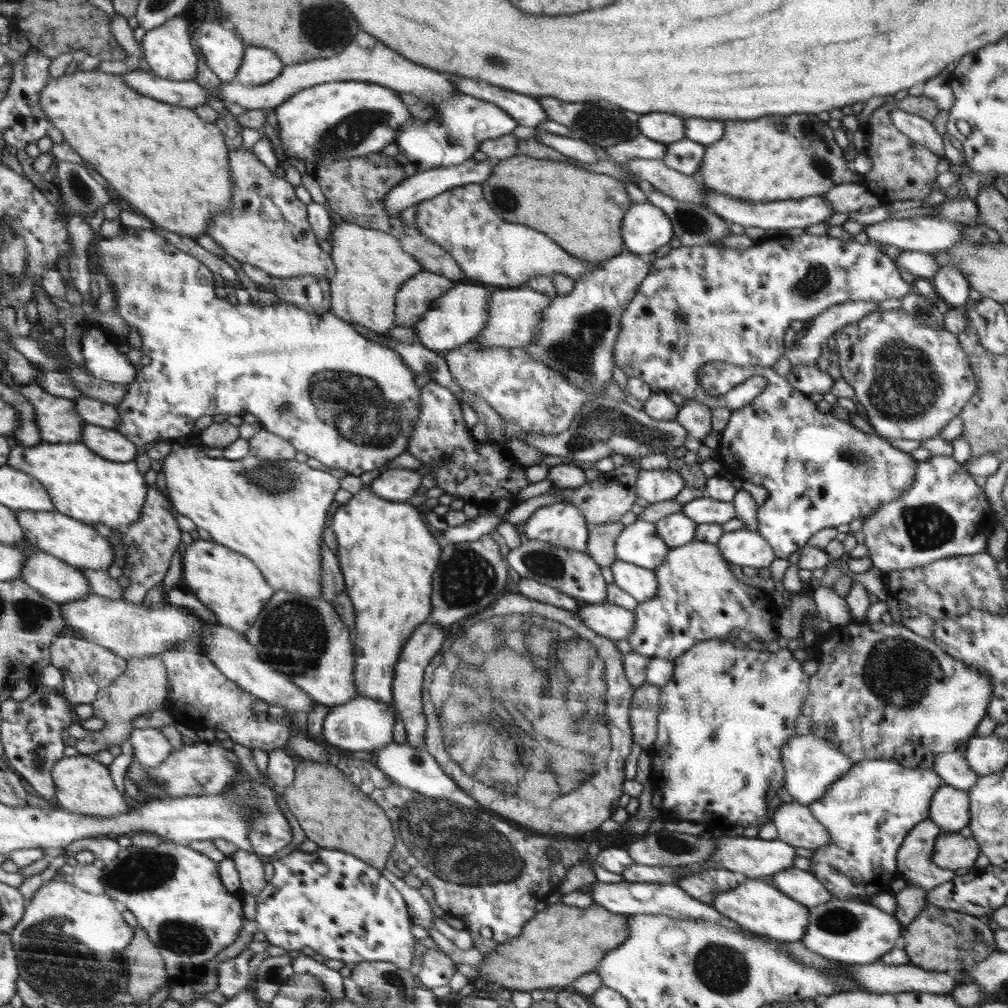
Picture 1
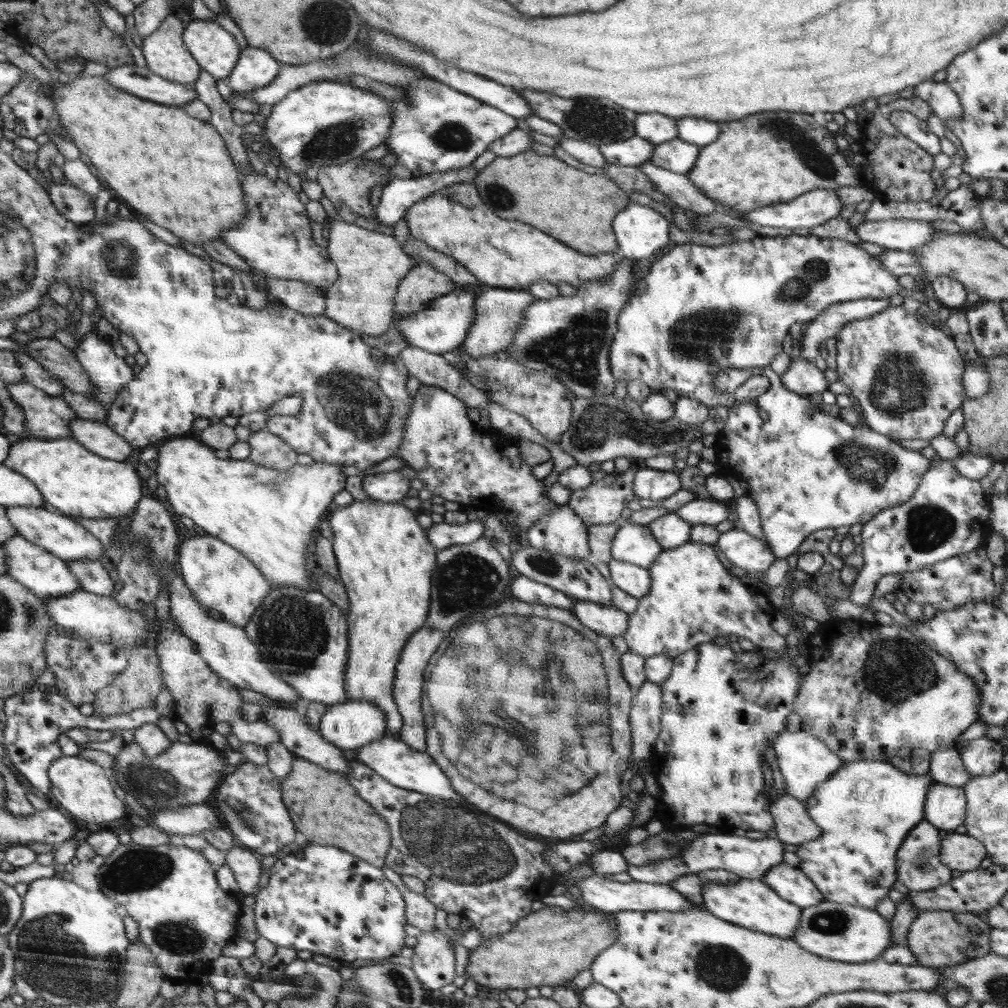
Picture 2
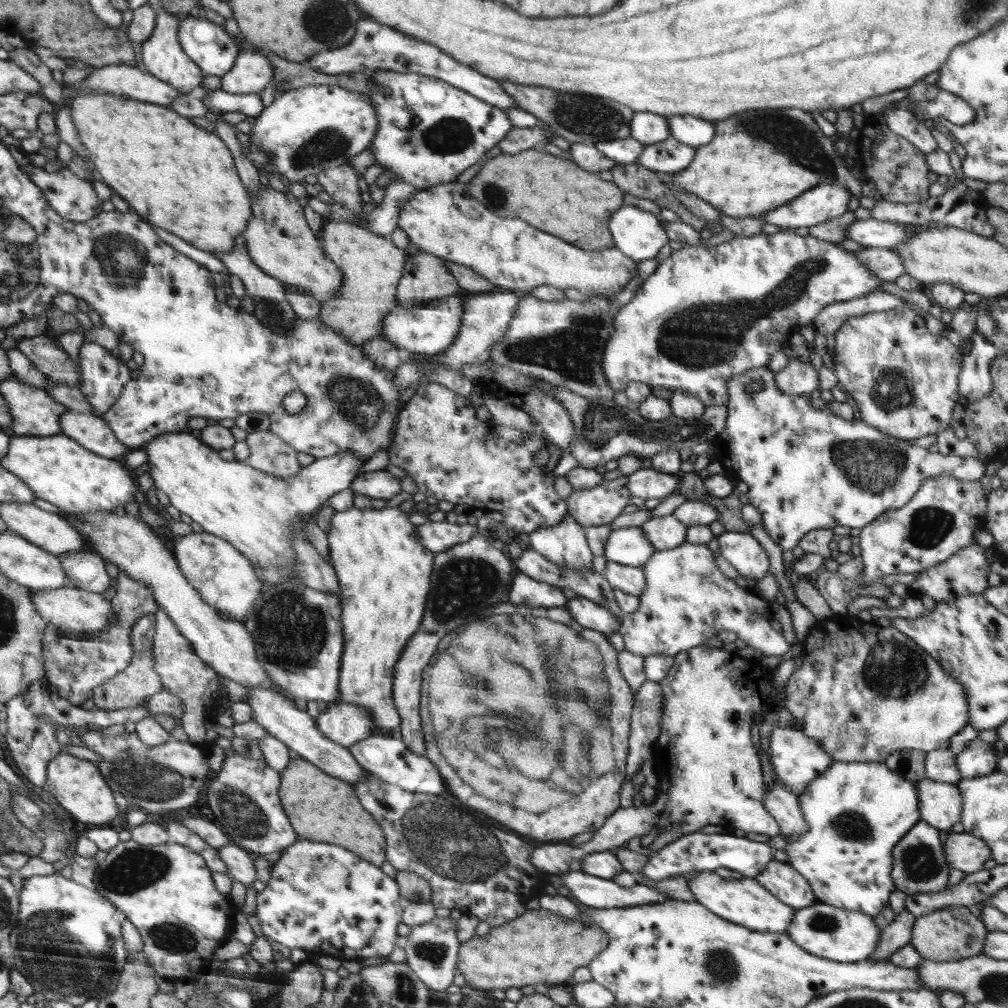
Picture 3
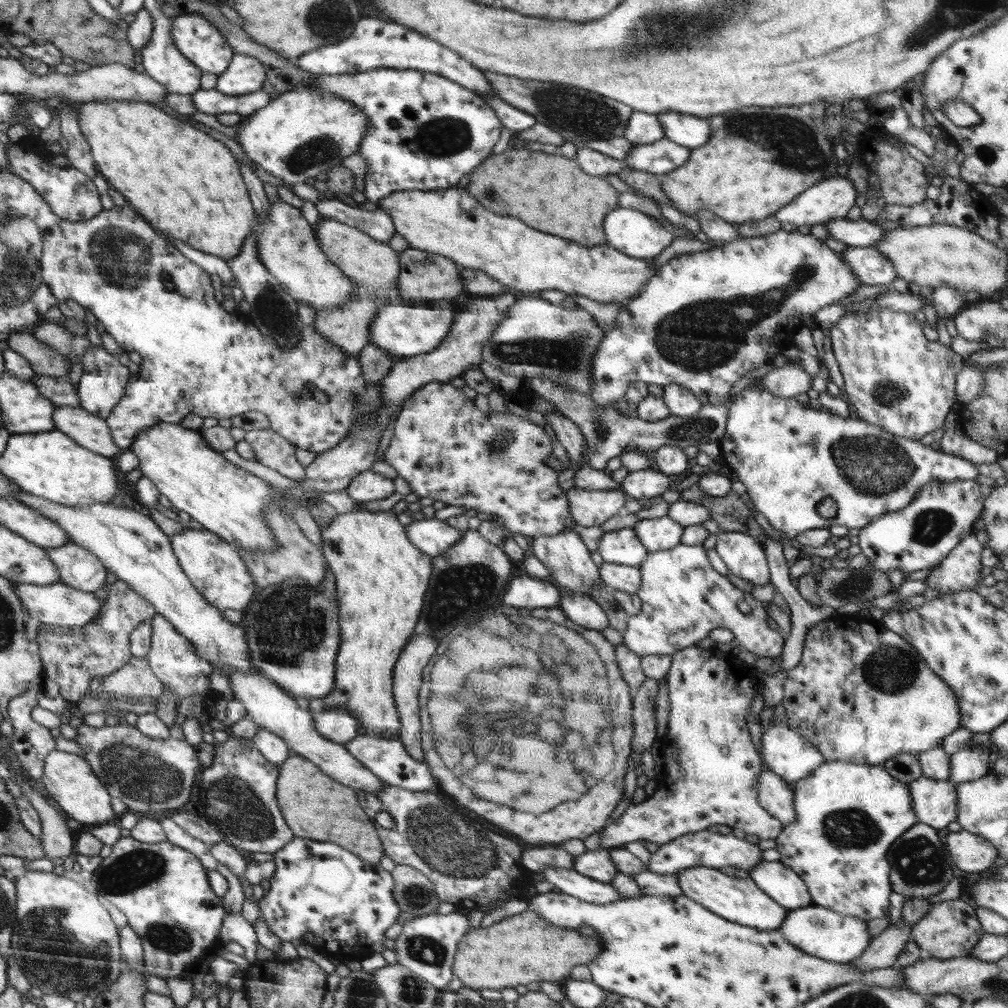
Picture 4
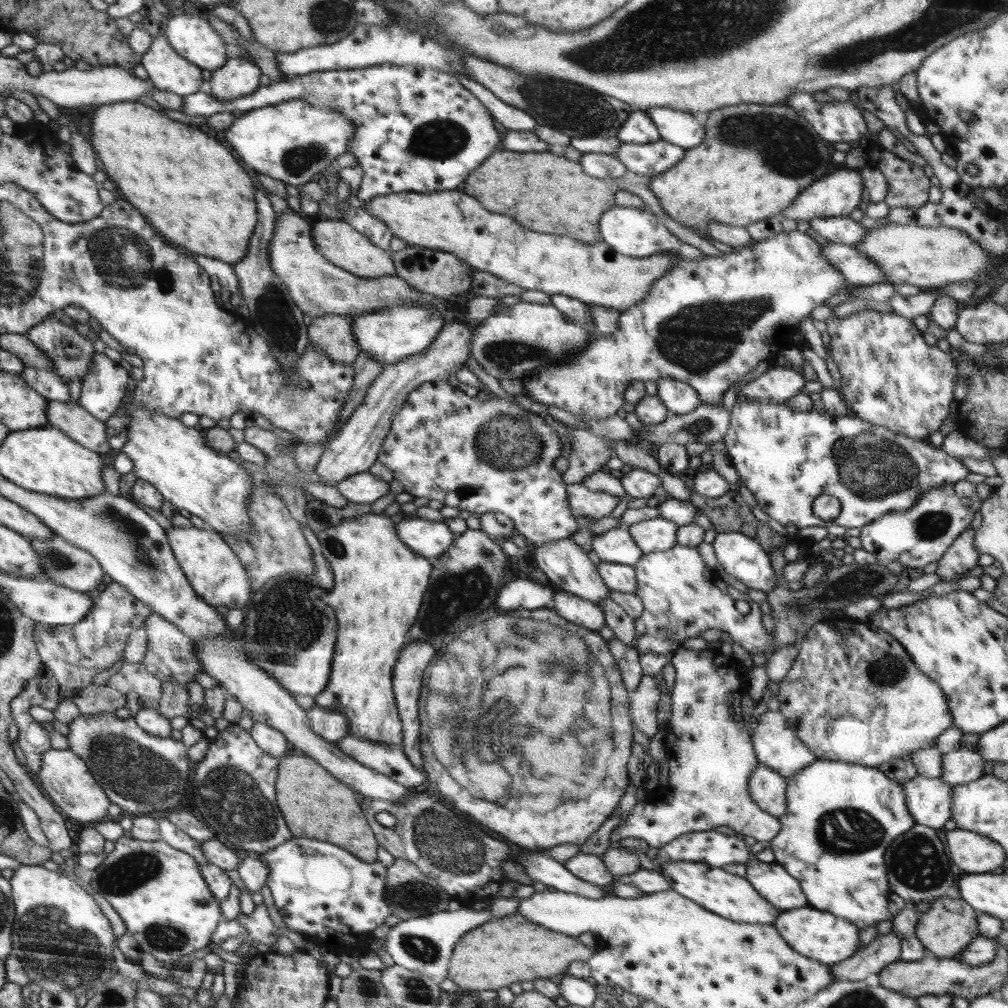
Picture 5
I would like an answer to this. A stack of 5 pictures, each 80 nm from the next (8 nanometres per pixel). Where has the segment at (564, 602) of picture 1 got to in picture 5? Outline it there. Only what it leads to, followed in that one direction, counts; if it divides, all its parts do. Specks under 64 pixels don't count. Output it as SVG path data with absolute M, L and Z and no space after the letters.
M512 576L510 578L516 580L506 584L502 588L502 594L498 594L498 611L507 612L519 608L531 611L535 608L551 607L551 602L557 596L558 591L533 580Z

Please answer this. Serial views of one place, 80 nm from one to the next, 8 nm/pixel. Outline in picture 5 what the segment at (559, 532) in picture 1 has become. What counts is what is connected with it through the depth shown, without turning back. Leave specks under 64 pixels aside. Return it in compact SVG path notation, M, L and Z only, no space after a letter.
M569 537L554 543L535 546L530 550L529 559L532 559L534 565L546 574L553 585L557 587L557 591L574 594L598 607L601 607L602 603L609 598L610 591L600 575L599 568L589 560L587 552L582 551L577 540Z

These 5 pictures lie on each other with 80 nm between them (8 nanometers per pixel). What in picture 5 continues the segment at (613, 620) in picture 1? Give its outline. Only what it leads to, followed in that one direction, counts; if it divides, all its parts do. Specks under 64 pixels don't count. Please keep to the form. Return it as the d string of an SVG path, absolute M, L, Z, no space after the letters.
M559 590L551 607L568 622L577 623L588 630L600 630L605 625L603 608L574 594Z

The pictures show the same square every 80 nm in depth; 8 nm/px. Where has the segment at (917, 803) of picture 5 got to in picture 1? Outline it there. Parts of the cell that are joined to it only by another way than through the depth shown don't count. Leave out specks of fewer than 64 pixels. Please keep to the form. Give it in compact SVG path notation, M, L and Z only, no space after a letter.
M942 785L930 802L929 818L946 831L958 832L970 822L970 796L965 790Z

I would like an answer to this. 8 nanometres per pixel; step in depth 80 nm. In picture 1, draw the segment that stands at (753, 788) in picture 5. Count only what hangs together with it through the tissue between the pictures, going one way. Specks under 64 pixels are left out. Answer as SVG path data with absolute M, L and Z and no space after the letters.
M798 802L782 803L772 818L777 838L794 847L820 849L830 840L828 829L814 818L809 806Z

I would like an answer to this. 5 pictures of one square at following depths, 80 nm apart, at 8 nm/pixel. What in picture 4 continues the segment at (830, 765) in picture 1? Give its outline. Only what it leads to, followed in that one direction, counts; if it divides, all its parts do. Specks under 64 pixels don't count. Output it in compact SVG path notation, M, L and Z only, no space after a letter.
M776 716L771 718L770 726L763 729L761 744L762 760L774 774L778 774L788 782L791 788L797 780L807 778L807 774L810 774L817 766L826 761L825 756L802 735L796 734L784 718L777 718Z

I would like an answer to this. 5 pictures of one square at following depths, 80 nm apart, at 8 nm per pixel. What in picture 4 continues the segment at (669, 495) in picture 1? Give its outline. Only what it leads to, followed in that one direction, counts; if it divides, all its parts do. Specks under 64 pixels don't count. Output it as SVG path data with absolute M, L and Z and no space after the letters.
M648 468L629 472L620 485L625 490L625 494L630 494L632 498L650 499L652 496L660 496L667 490L672 478L663 472Z

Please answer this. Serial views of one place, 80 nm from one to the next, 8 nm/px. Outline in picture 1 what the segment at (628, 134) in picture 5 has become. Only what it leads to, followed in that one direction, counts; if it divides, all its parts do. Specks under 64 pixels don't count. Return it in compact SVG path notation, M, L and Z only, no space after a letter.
M664 112L642 114L640 120L641 135L668 144L685 138L686 120Z

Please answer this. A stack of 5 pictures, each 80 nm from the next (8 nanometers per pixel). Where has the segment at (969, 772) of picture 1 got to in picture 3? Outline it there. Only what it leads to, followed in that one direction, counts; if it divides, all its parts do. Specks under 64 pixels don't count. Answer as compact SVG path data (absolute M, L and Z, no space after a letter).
M948 748L927 752L924 759L925 778L956 785L962 778L955 756Z

